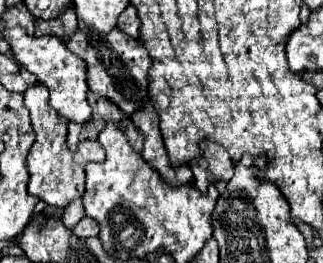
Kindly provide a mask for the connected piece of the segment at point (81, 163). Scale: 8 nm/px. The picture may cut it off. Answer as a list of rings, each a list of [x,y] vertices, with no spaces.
[[[43,84],[25,90],[25,106],[31,112],[31,126],[35,130],[35,144],[27,156],[29,168],[29,194],[37,196],[49,206],[65,208],[75,198],[81,198],[85,192],[85,164],[103,162],[105,152],[97,140],[85,140],[79,144],[77,152],[71,152],[65,144],[67,138],[67,120],[59,118],[49,106],[49,92]]]

